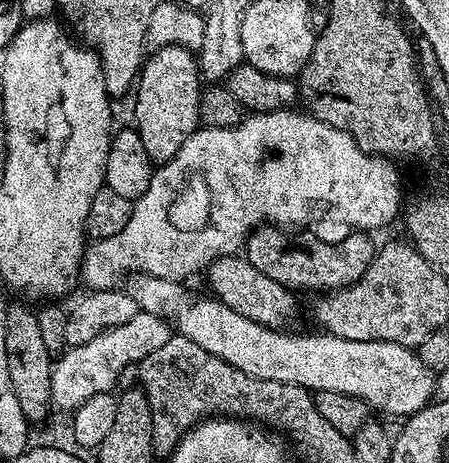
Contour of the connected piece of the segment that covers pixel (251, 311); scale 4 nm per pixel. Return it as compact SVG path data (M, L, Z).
M246 256L222 257L207 266L206 277L207 285L211 288L210 296L214 300L225 303L225 307L233 307L237 315L245 315L245 319L253 319L253 323L283 331L295 317L296 294L274 279L269 279L269 275L261 275L261 271L257 271Z

